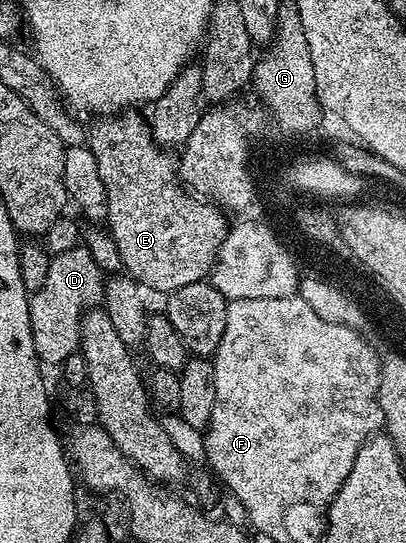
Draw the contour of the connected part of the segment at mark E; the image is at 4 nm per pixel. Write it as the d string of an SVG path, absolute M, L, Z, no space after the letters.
M121 112L115 116L104 116L90 126L90 133L86 138L86 145L92 150L95 160L98 162L99 175L102 176L102 184L106 190L106 208L108 216L106 219L106 230L110 237L114 240L114 244L118 248L118 256L122 256L122 264L129 278L139 282L145 291L157 290L161 296L167 296L173 290L178 288L186 288L186 284L194 284L195 282L203 282L211 275L212 265L216 263L218 252L222 248L222 240L228 235L230 222L227 222L225 211L216 203L205 200L203 197L197 196L195 193L189 192L182 185L180 175L178 173L178 162L175 157L171 158L169 151L165 147L152 138L151 128L146 121L145 115L136 114L140 112Z

